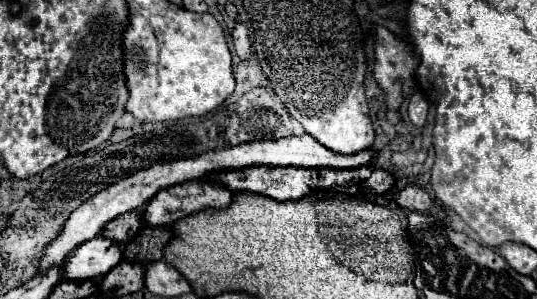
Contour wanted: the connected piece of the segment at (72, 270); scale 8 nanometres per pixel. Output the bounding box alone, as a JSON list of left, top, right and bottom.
[61,234,121,282]

